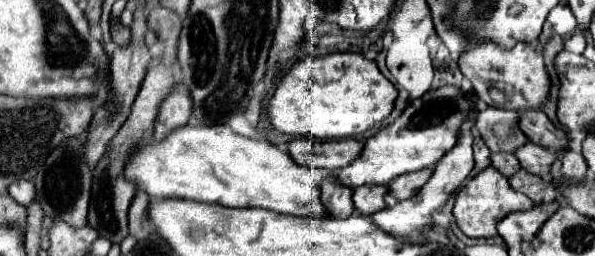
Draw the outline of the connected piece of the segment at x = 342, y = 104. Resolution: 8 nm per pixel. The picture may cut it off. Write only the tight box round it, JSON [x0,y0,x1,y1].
[267,51,395,139]

